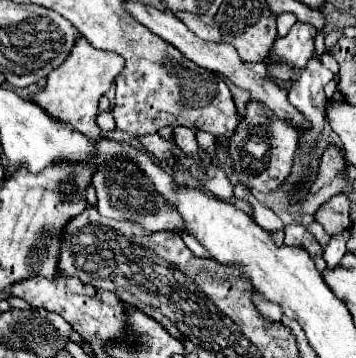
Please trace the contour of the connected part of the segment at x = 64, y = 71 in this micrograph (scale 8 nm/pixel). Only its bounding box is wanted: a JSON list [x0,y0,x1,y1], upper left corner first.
[34,35,124,141]

